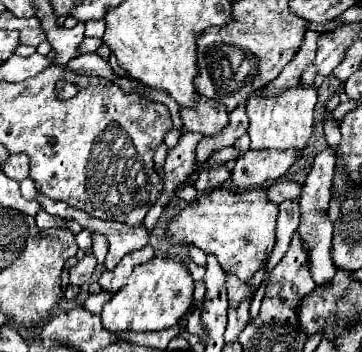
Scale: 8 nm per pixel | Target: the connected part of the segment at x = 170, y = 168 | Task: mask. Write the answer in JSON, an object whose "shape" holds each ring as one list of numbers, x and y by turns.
{"shape":[[185,132,181,136,179,144,173,150,169,150,167,160,165,160,164,192,150,208,142,222,148,230,152,230,157,224,162,211,172,199,173,192,179,182,183,182,193,172,193,168,197,166,195,150,197,150,197,144,201,142,201,138,203,136,197,136,197,132]]}

